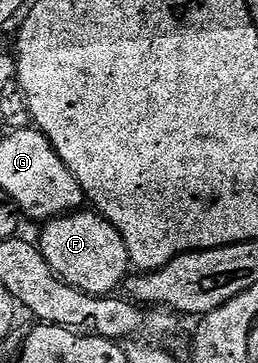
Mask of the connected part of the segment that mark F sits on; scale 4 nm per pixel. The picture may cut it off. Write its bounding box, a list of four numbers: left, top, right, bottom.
[38,209,130,296]

